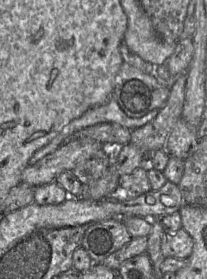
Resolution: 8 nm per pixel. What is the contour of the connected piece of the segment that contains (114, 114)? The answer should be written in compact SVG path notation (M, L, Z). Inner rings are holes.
M111 97L107 103L89 109L81 117L66 125L54 139L32 155L28 165L35 164L55 151L68 137L81 129L100 123L113 123L135 130L152 121L158 112L159 109L154 109L144 116L130 117L121 110L116 100Z

